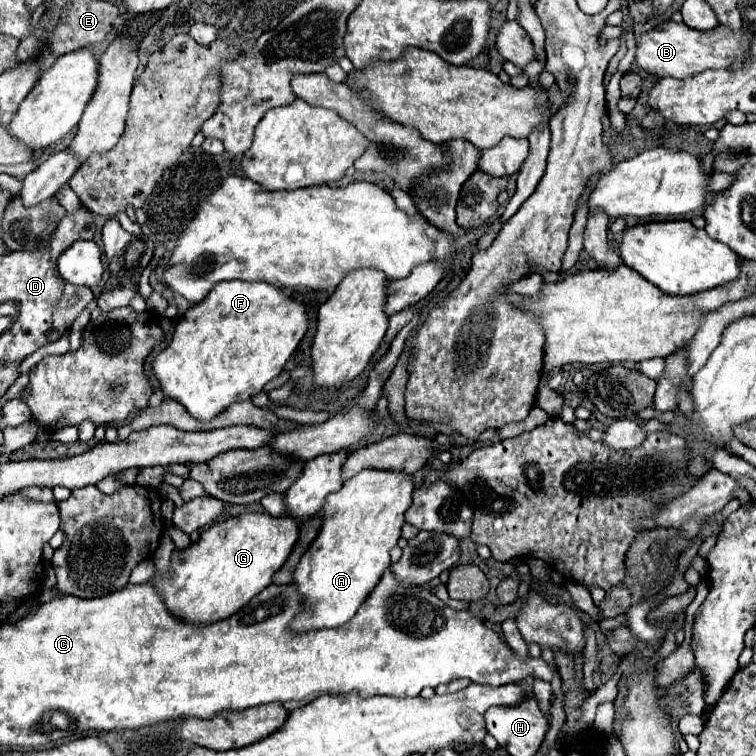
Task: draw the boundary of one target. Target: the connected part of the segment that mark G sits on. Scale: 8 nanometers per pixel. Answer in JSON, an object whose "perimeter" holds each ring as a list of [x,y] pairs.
{"perimeter":[[[242,513],[238,517],[230,517],[226,521],[214,523],[206,529],[196,543],[186,549],[172,551],[172,578],[156,577],[154,587],[164,597],[168,611],[194,625],[210,625],[222,619],[228,619],[236,611],[240,611],[254,595],[258,595],[264,587],[272,583],[272,575],[282,567],[288,559],[294,543],[298,539],[298,523],[290,517],[272,517],[268,513]]]}

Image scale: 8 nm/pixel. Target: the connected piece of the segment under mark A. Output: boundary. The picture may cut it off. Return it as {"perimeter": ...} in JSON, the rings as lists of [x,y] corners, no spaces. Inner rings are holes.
{"perimeter":[[[364,469],[352,479],[348,479],[340,491],[326,497],[322,505],[322,527],[314,543],[302,555],[296,571],[294,571],[294,587],[302,599],[302,611],[296,619],[292,619],[292,631],[310,631],[320,627],[340,627],[354,613],[356,605],[362,605],[370,591],[378,585],[382,573],[390,567],[390,549],[400,539],[400,527],[404,525],[404,513],[412,505],[414,483],[410,475],[396,471],[376,471]]]}

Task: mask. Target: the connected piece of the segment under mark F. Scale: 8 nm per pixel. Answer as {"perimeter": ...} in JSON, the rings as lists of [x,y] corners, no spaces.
{"perimeter":[[[224,281],[178,319],[172,341],[152,359],[152,373],[164,397],[182,403],[194,419],[210,421],[228,409],[228,405],[258,395],[268,381],[278,377],[306,329],[308,317],[304,305],[284,297],[280,289],[266,282]]]}

